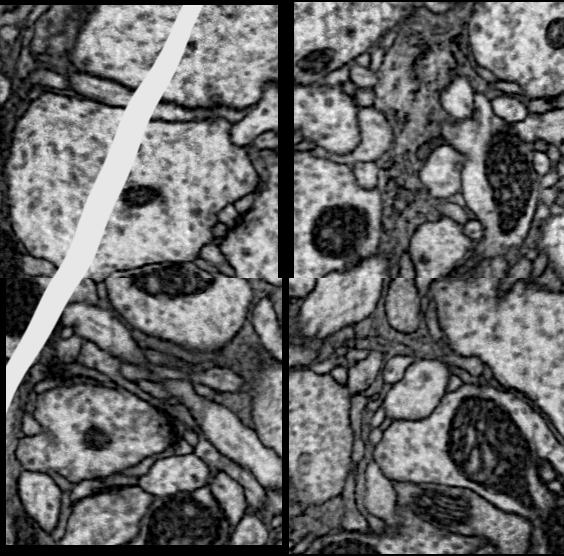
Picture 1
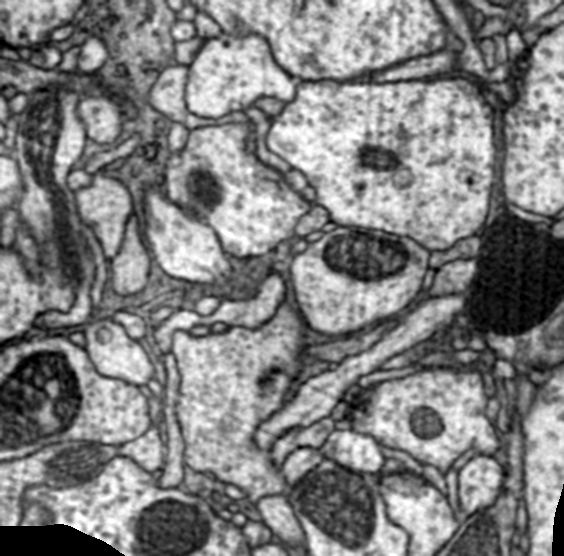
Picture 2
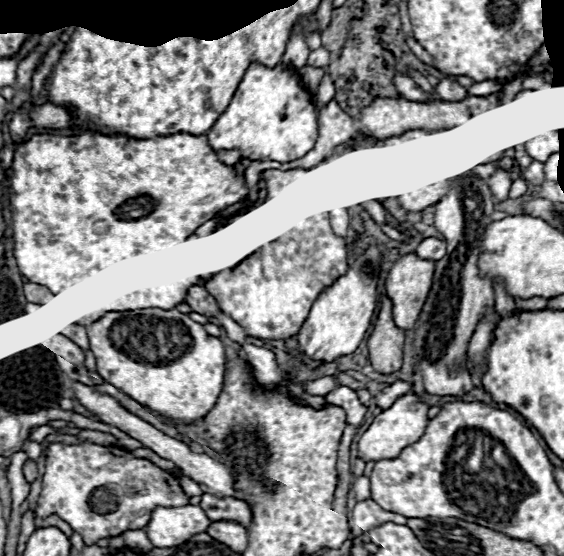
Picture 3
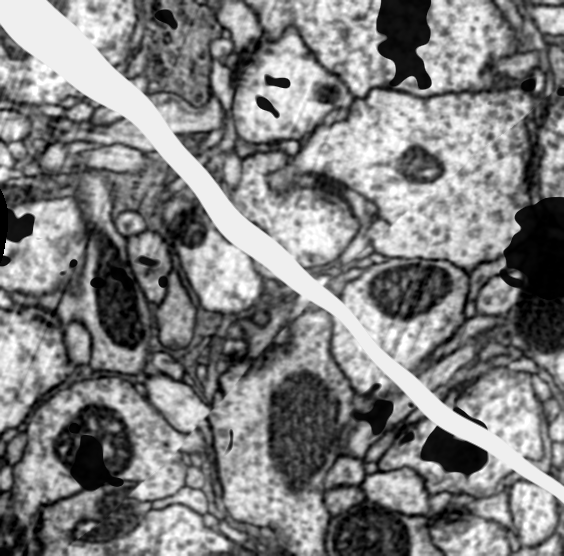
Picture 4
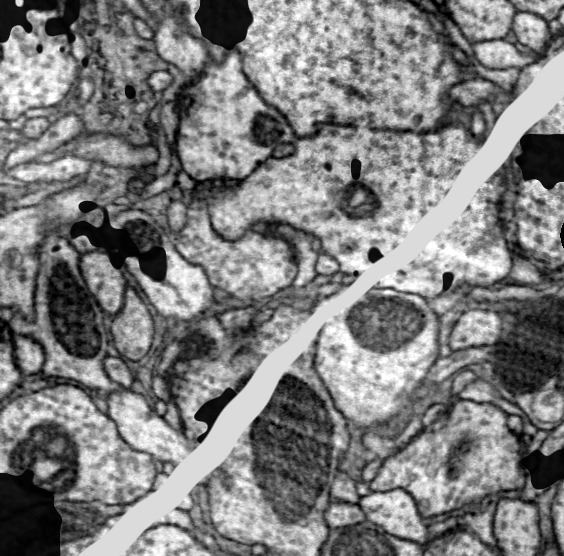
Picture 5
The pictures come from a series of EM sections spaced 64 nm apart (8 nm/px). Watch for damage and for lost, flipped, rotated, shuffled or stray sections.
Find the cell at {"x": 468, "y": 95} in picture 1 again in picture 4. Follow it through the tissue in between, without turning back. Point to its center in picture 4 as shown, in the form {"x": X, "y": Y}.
{"x": 106, "y": 115}

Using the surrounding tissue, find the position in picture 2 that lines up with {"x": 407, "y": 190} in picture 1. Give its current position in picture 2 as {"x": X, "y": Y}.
{"x": 140, "y": 144}

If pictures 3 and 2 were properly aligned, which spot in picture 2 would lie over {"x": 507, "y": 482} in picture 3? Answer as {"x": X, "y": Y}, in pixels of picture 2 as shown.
{"x": 14, "y": 403}

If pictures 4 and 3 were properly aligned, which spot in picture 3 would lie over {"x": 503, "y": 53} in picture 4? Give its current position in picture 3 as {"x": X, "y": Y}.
{"x": 49, "y": 100}

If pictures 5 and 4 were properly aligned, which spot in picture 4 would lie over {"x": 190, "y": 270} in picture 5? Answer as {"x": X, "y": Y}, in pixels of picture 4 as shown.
{"x": 233, "y": 253}

